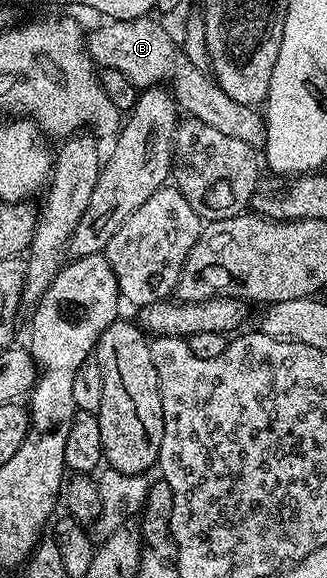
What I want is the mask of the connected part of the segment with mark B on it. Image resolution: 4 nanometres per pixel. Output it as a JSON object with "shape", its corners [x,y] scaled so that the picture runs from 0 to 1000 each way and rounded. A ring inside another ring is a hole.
{"shape":[[[462,28],[398,33],[394,36],[333,35],[318,40],[309,50],[266,59],[263,90],[269,97],[297,114],[373,123],[373,130],[385,130],[385,137],[398,137],[398,144],[410,144],[419,156],[437,157],[486,149],[492,144],[511,144],[520,149],[526,166],[538,170],[541,183],[554,190],[575,189],[563,192],[602,202],[618,213],[630,213],[630,220],[654,220],[703,240],[740,240],[740,247],[755,251],[804,253],[810,215],[798,190],[768,182],[749,182],[743,173],[691,164],[691,157],[679,157],[673,147],[661,145],[645,131],[606,123],[593,111],[581,109],[569,95],[554,90],[554,80],[535,69],[526,73],[523,61],[483,38],[465,35]]]}

